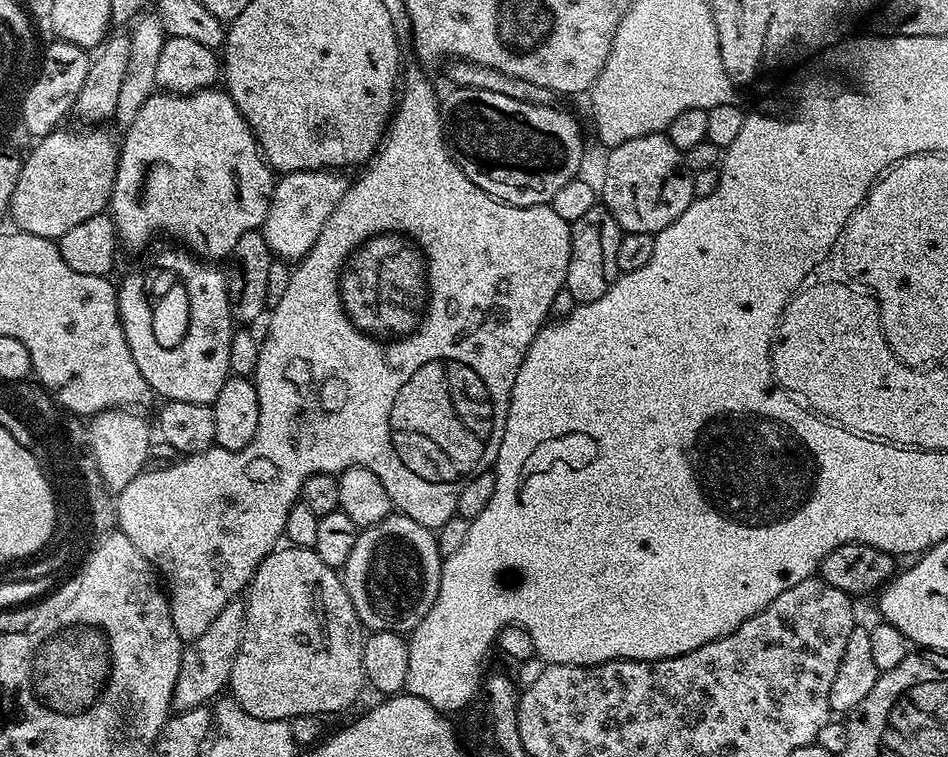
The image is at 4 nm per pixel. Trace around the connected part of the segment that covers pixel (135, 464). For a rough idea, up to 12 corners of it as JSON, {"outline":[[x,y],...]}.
{"outline":[[132,410],[91,417],[86,441],[119,494],[145,471],[154,432]]}

